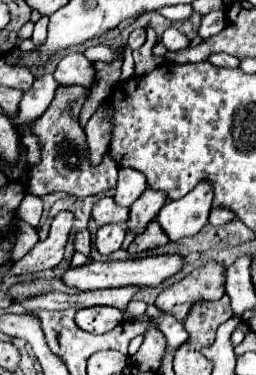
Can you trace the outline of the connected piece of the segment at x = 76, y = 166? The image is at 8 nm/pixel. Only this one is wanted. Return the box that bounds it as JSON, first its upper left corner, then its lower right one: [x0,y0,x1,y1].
[27,86,119,198]

